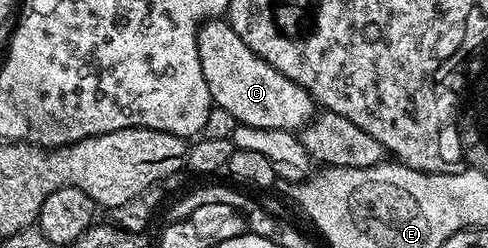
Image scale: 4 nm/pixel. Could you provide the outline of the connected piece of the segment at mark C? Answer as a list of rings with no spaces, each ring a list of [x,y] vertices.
[[[225,18],[207,19],[199,26],[198,56],[213,106],[222,107],[239,124],[294,131],[315,114],[316,104],[309,93],[252,53]]]

